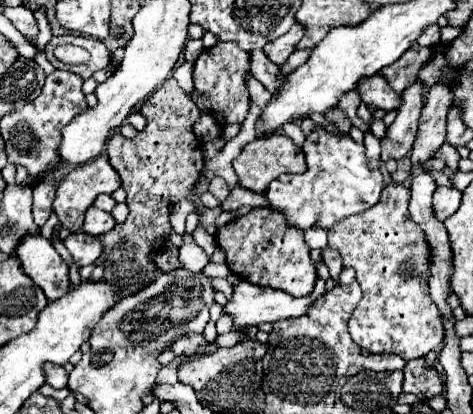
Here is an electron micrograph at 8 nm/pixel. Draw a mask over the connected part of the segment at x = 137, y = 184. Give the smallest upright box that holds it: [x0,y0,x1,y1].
[100,77,222,283]

